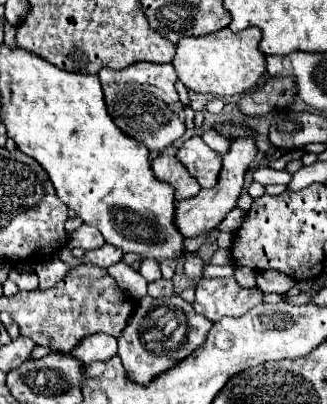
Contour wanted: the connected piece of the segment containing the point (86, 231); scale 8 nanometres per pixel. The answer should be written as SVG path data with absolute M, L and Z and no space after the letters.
M82 224L80 228L76 228L74 232L68 234L68 242L66 246L72 250L72 248L82 248L82 250L96 250L100 246L104 246L106 240L104 236L94 228L94 226L88 226L88 224Z

